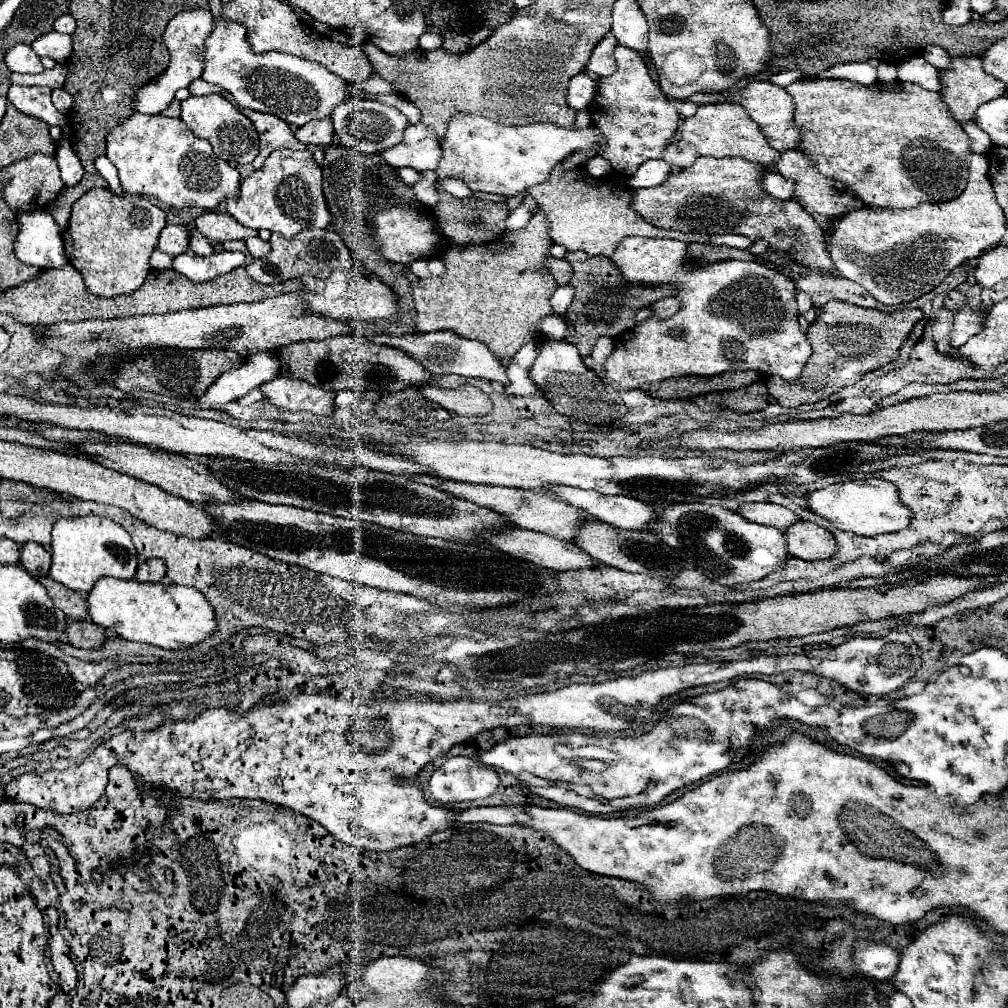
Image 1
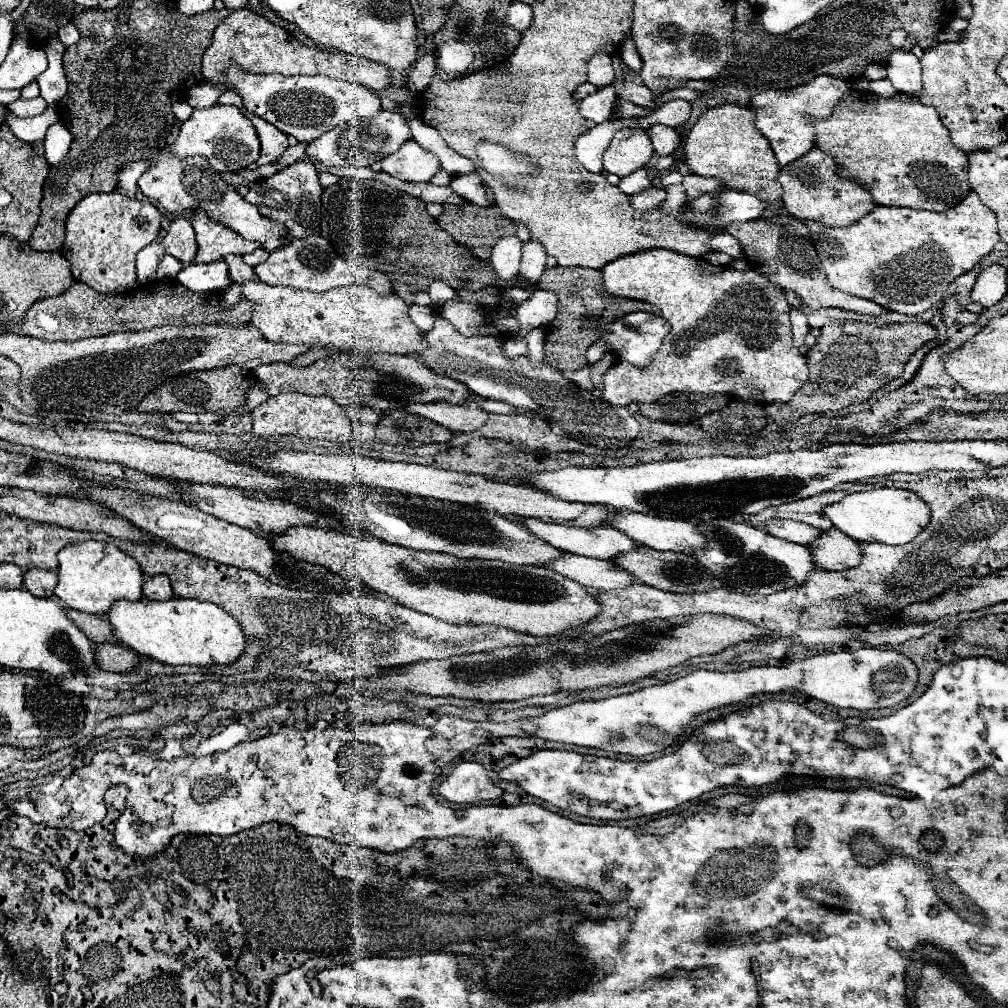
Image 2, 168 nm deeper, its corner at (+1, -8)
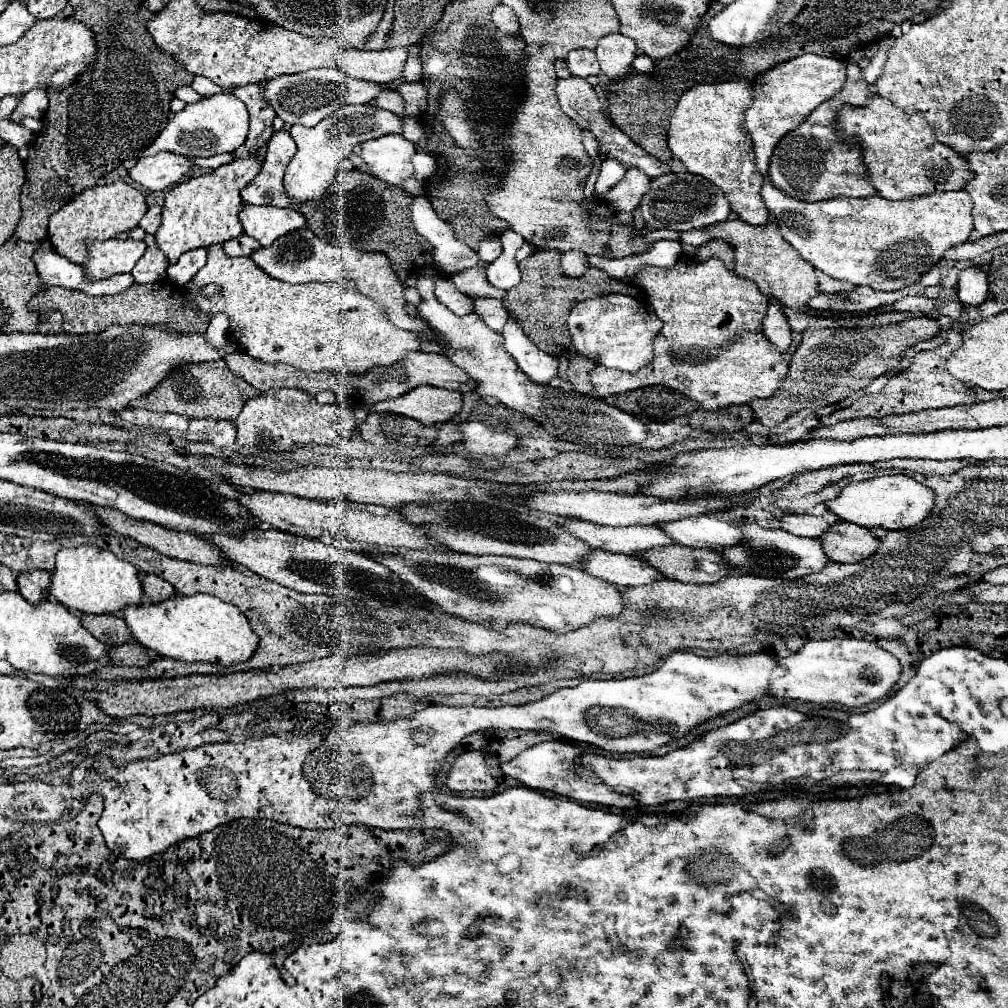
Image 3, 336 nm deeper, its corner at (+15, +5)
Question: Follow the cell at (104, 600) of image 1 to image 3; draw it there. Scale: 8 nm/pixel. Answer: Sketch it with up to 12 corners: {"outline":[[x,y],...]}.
{"outline":[[205,593],[123,607],[133,639],[161,657],[231,665],[257,635]]}

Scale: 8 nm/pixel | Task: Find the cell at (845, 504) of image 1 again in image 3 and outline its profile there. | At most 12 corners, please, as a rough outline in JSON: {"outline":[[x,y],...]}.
{"outline":[[909,475],[847,483],[827,501],[841,521],[907,529],[933,507]]}

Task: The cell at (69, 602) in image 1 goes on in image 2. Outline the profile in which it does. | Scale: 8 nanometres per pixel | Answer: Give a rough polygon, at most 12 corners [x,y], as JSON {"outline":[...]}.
{"outline":[[67,610],[67,616],[91,642],[117,644],[103,616]]}

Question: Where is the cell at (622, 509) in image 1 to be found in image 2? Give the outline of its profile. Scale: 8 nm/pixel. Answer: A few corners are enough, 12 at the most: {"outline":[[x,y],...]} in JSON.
{"outline":[[621,510],[611,522],[655,550],[693,554],[705,536],[693,522]]}

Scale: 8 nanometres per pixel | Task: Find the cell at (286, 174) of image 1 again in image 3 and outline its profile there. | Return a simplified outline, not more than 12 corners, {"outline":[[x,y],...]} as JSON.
{"outline":[[271,137],[261,173],[241,189],[245,203],[295,207],[283,175],[295,143]]}

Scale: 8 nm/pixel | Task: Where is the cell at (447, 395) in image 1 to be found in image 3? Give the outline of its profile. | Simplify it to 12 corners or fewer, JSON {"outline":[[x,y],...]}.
{"outline":[[421,385],[371,409],[407,415],[425,425],[461,411],[459,391]]}

